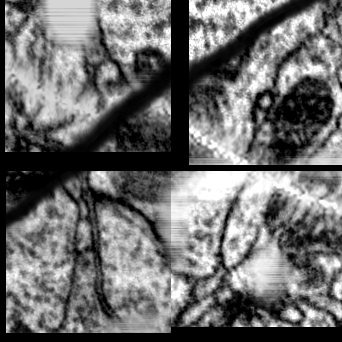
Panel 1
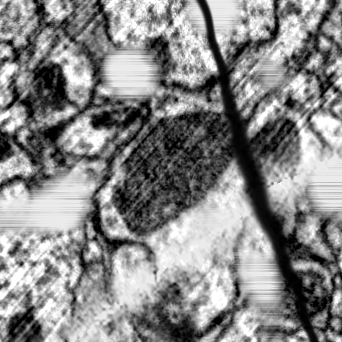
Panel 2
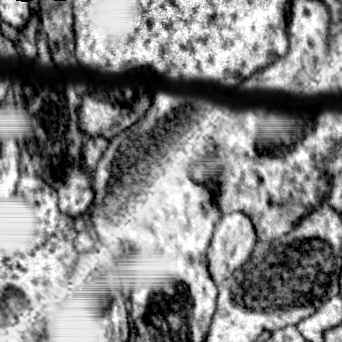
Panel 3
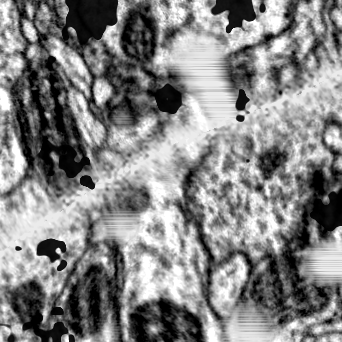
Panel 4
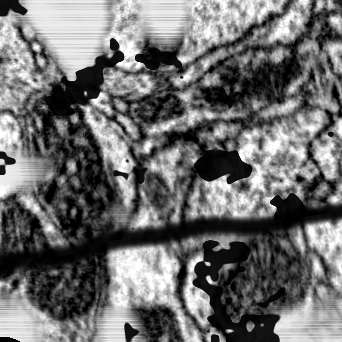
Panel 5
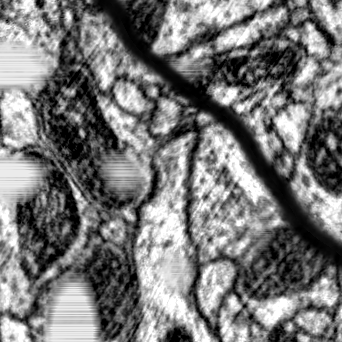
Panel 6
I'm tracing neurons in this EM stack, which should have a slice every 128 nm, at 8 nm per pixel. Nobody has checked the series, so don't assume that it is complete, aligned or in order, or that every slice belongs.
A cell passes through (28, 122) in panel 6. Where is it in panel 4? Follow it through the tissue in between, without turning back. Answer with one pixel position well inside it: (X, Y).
(10, 161)

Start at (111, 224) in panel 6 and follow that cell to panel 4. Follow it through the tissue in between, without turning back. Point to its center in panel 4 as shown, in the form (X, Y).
(99, 233)

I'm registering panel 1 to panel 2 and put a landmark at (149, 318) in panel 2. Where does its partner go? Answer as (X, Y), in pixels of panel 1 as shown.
(136, 304)

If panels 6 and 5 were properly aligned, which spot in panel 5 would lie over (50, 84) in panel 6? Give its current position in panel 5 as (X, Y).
(40, 114)

